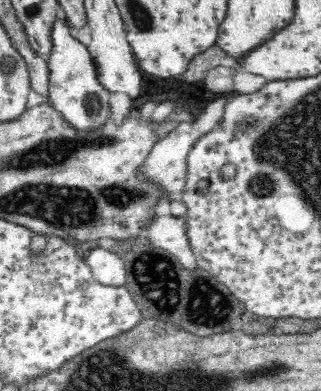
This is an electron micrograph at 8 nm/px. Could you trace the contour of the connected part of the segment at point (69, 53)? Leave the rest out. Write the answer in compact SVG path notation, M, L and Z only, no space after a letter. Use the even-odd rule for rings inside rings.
M55 18L49 39L52 42L48 54L48 104L52 105L70 125L88 130L99 127L111 114L110 101L114 98L99 81L98 67L92 60L88 47L72 36L66 20Z

